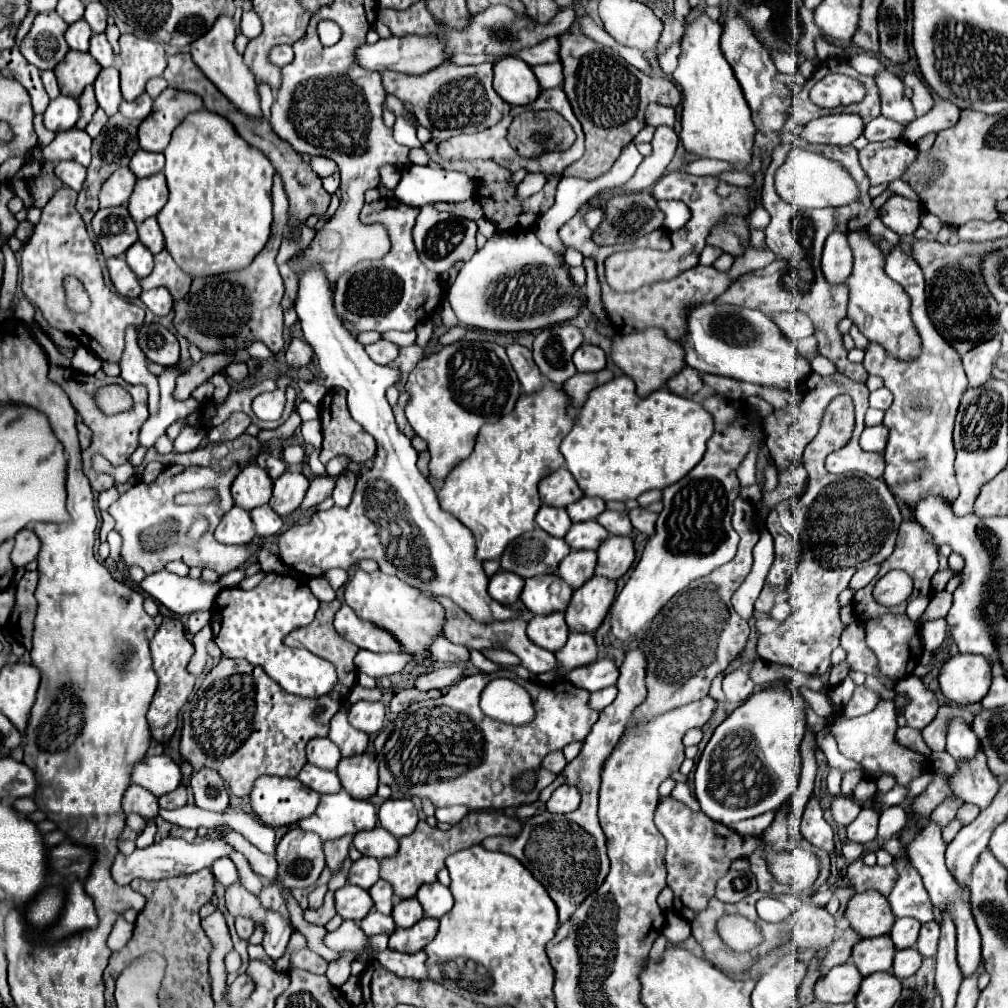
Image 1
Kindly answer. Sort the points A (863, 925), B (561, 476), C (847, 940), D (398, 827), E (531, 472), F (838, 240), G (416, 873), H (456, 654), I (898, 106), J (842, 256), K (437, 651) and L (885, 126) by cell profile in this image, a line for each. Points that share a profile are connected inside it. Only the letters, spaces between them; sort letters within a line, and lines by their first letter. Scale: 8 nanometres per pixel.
A
B
C
D
E
F J
G
H K
I
L

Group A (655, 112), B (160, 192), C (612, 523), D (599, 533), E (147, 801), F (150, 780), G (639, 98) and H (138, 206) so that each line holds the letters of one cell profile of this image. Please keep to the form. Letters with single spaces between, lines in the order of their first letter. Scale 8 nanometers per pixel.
A
B H
C
D
E
F
G

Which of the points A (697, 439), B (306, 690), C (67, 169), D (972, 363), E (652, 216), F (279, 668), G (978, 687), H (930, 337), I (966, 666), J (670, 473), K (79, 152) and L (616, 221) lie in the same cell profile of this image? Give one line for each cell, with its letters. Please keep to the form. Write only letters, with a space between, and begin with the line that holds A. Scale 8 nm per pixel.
A J
B F
C
D
E L
G I
H
K

